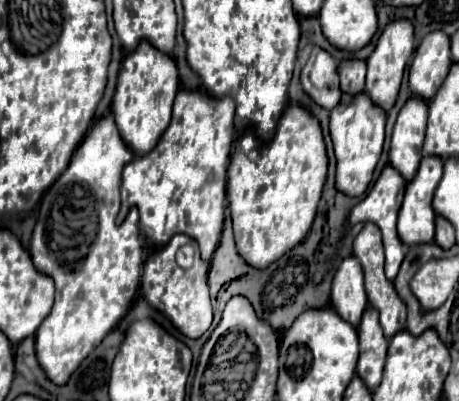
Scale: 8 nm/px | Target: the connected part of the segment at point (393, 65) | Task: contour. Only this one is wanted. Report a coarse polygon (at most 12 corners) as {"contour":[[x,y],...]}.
{"contour":[[406,19],[386,25],[368,59],[366,93],[394,107],[414,53]]}

